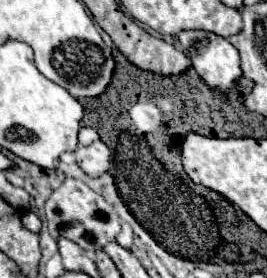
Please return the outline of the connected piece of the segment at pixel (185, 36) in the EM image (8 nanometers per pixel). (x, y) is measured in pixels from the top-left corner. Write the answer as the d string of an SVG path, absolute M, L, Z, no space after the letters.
M180 31L178 41L188 51L192 67L212 89L228 91L242 77L240 55L228 39L208 31Z

